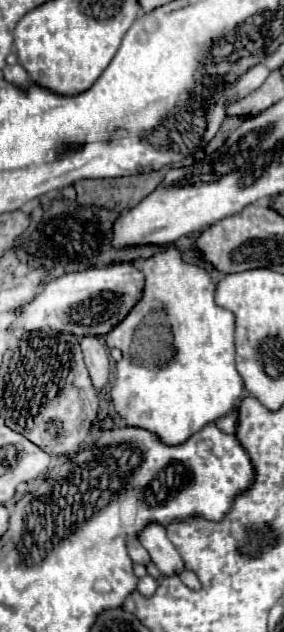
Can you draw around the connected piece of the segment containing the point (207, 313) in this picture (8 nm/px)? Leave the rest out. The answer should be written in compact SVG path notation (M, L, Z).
M169 247L161 253L155 253L153 257L149 257L143 263L143 273L145 273L145 289L143 289L143 297L139 299L139 303L129 311L129 315L115 325L109 333L107 333L107 345L115 347L123 353L123 357L119 361L115 361L115 383L111 389L111 399L115 405L115 411L125 419L127 425L135 425L135 427L147 427L149 431L155 431L159 435L159 439L163 439L163 443L167 445L175 445L175 443L183 443L187 441L195 431L203 429L207 423L217 421L219 417L231 413L231 409L237 405L237 399L243 393L243 379L237 373L235 367L235 345L233 345L233 333L235 333L235 317L229 309L223 309L215 303L215 283L211 279L211 275L207 273L205 267L187 263L183 259L183 253L177 247Z

